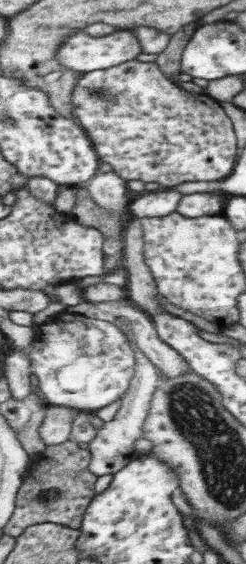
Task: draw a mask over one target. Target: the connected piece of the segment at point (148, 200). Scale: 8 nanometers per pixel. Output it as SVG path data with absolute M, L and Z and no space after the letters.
M164 191L160 194L144 195L144 198L139 198L134 201L129 208L131 214L136 214L140 218L146 216L166 216L172 212L178 212L178 206L182 202L184 194L177 191Z

